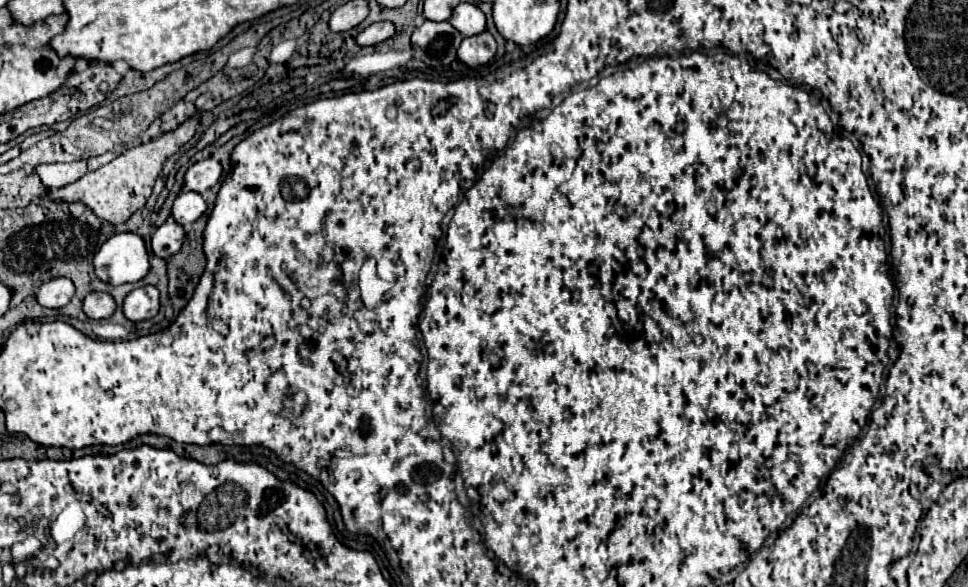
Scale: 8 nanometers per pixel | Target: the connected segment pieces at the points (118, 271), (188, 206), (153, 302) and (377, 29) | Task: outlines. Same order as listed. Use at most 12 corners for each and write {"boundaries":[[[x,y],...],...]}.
{"boundaries":[[[114,233],[94,255],[96,277],[110,285],[148,271],[144,239]],[[182,191],[172,205],[172,217],[184,227],[204,211],[200,193]],[[154,285],[126,295],[122,309],[130,321],[152,319],[160,309]],[[378,21],[356,37],[362,47],[378,45],[394,35],[390,21]]]}

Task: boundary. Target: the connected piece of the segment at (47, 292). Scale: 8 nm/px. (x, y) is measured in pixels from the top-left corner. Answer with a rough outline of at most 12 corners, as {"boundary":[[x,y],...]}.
{"boundary":[[56,277],[40,285],[42,307],[64,307],[74,295],[74,283]]}

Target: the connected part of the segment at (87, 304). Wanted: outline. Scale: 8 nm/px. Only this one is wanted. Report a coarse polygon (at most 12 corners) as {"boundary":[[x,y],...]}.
{"boundary":[[90,293],[82,309],[90,319],[106,319],[116,303],[108,293]]}

